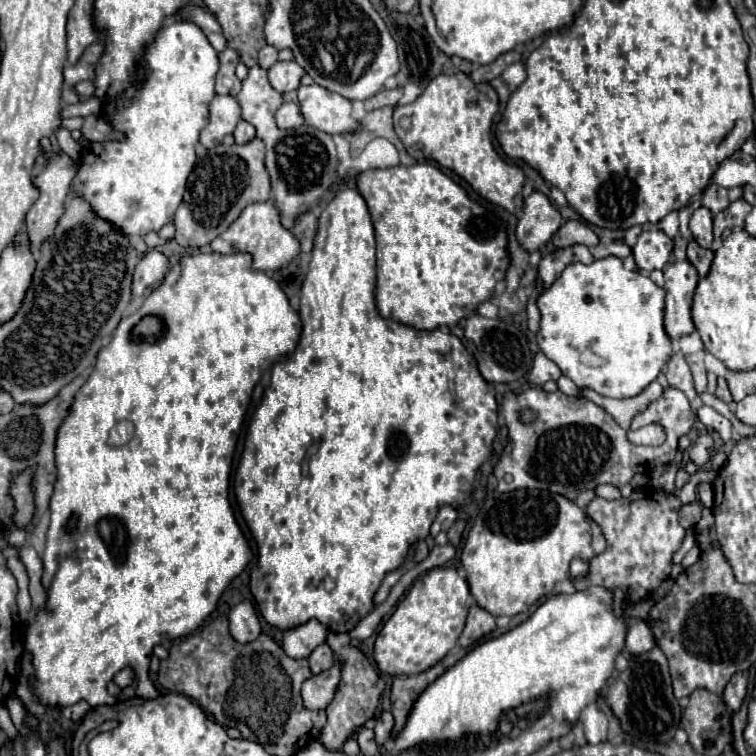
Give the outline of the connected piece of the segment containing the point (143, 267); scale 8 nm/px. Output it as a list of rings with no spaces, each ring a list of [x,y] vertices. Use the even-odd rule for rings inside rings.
[[[149,250],[147,254],[143,254],[133,274],[133,286],[131,286],[133,298],[145,296],[145,292],[155,282],[161,282],[167,274],[167,264],[169,260],[159,250]]]

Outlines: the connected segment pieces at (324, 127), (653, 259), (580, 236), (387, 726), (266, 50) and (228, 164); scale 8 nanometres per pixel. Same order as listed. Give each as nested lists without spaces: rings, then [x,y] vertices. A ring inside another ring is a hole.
[[[299,86],[299,106],[305,122],[327,134],[359,132],[361,124],[351,116],[351,102],[339,94],[325,90],[323,86]]]
[[[647,226],[639,234],[637,244],[633,246],[633,256],[639,270],[663,270],[671,258],[673,240],[659,228]]]
[[[569,220],[557,230],[557,234],[553,236],[553,244],[555,244],[555,248],[567,248],[573,244],[597,246],[599,238],[587,224],[579,222],[579,220]]]
[[[383,712],[379,718],[377,718],[377,726],[375,726],[375,738],[377,742],[383,746],[385,742],[391,740],[391,732],[393,732],[393,714],[391,712]]]
[[[263,46],[259,50],[259,66],[263,70],[269,70],[277,62],[277,50],[273,46]]]
[[[253,138],[251,142],[247,142],[243,146],[219,144],[213,150],[205,150],[199,146],[197,162],[195,162],[195,168],[193,168],[189,180],[187,180],[187,190],[185,190],[183,202],[175,212],[175,228],[177,228],[175,240],[185,248],[207,246],[207,244],[211,244],[213,238],[217,238],[221,232],[225,232],[237,220],[237,216],[243,212],[245,206],[255,204],[255,202],[267,202],[271,186],[269,186],[269,174],[265,170],[263,158],[265,158],[265,144],[259,138]]]

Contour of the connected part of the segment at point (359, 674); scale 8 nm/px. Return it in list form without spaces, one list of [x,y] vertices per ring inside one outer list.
[[[329,634],[327,644],[333,648],[335,658],[341,666],[341,682],[337,686],[333,702],[327,706],[327,724],[323,726],[323,730],[319,734],[319,742],[327,750],[341,750],[345,740],[349,736],[355,736],[355,732],[361,728],[361,724],[365,724],[369,718],[375,716],[385,682],[379,678],[377,670],[371,666],[367,656],[359,648],[351,646],[349,634]]]

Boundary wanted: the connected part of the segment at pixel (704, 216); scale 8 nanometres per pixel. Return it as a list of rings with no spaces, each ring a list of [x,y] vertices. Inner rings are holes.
[[[697,208],[691,216],[691,222],[689,222],[689,228],[693,232],[693,238],[695,242],[701,246],[701,248],[711,248],[713,244],[713,216],[707,208]]]

